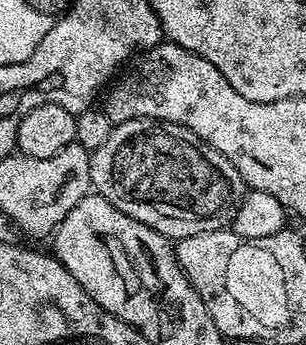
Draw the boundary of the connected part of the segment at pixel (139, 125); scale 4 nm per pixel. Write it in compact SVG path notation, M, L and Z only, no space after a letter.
M130 118L128 122L118 123L109 140L105 140L101 148L90 151L90 156L94 193L109 200L109 204L125 212L125 216L133 216L133 220L172 240L230 227L245 193L243 177L217 148L205 144L205 140L189 128L156 118Z

